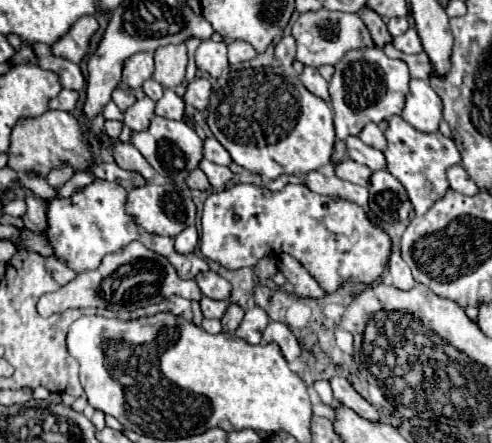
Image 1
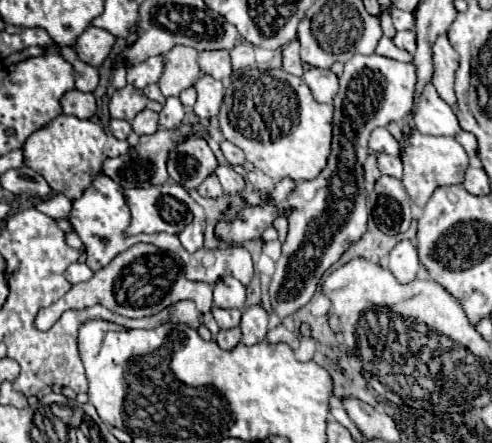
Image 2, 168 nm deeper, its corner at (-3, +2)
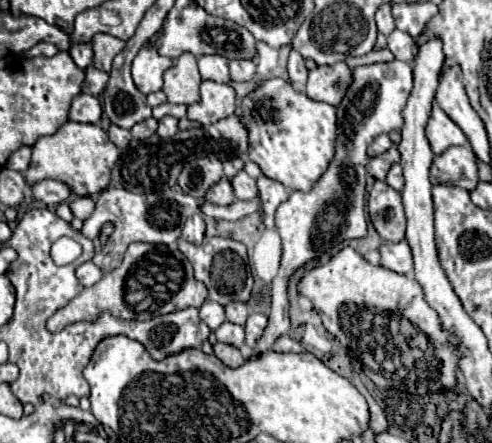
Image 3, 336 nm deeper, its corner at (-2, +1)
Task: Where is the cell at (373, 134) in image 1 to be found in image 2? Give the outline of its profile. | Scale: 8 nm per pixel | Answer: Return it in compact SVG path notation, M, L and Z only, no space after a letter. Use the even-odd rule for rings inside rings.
M375 128L369 138L369 150L399 156L399 142L389 134L387 128Z

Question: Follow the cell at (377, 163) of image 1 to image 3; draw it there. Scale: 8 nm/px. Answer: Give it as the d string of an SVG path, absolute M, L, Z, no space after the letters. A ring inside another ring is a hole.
M394 163L394 165L390 167L390 171L388 171L388 175L386 175L386 183L388 183L390 187L394 187L396 191L402 191L404 179L402 179L402 169L400 169L398 163Z

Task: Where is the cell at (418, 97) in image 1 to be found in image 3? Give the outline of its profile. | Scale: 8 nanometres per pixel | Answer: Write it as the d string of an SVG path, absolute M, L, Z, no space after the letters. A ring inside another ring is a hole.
M432 103L432 113L426 123L426 137L428 137L434 153L442 153L446 147L452 147L452 145L468 145L468 137L438 107L438 103Z

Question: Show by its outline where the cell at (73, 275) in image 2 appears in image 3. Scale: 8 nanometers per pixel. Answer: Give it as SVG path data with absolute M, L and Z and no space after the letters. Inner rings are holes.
M86 261L76 269L76 277L84 287L90 287L90 285L98 283L98 279L102 279L102 271L92 261Z

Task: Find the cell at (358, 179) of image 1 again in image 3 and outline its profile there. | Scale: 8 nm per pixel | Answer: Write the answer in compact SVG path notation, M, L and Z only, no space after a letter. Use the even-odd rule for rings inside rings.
M392 147L390 151L386 151L386 153L382 153L382 155L376 155L376 157L370 157L370 161L368 161L368 173L374 177L374 179L378 179L378 181L384 181L384 177L386 177L386 171L390 169L390 165L392 163L396 163L398 161L398 151L396 151L396 147Z

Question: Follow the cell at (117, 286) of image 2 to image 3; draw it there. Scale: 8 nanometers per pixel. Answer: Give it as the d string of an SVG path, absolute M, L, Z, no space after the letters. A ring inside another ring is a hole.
M132 243L124 253L122 263L114 271L104 273L104 277L96 285L86 287L82 293L70 299L64 307L60 307L46 321L46 329L50 333L56 333L70 323L96 319L100 311L110 311L114 317L120 317L120 319L144 321L164 313L172 313L176 309L186 309L186 307L198 309L202 307L206 299L208 299L206 285L194 281L190 261L178 249L170 251L166 245Z

